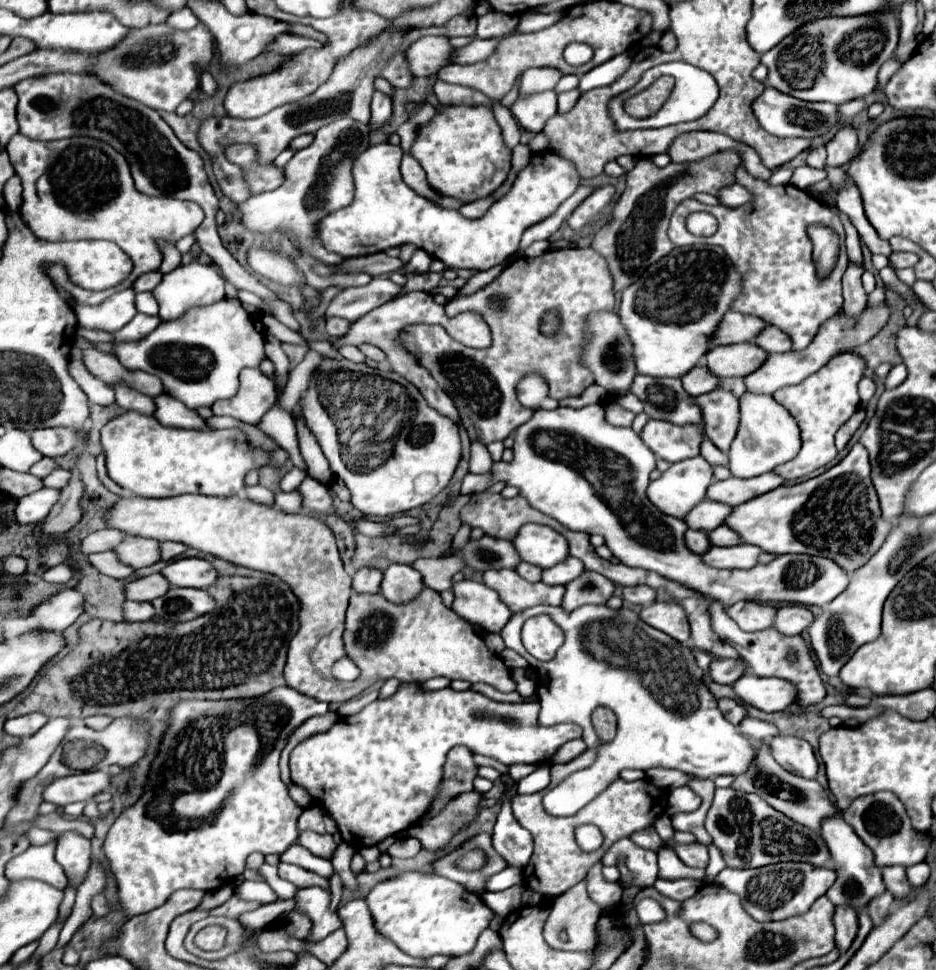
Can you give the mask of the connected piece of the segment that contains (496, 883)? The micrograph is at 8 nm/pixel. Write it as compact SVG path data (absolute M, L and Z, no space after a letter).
M507 866L505 870L501 870L499 874L491 876L489 882L487 882L487 890L491 892L499 892L503 888L511 888L515 884L521 884L523 882L523 874L519 868L513 868L513 866Z

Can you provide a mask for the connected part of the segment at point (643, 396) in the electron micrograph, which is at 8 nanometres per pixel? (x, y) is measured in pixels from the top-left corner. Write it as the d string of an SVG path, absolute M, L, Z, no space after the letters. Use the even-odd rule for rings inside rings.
M635 376L629 388L645 406L645 414L655 420L667 420L677 426L703 426L701 408L695 398L681 388L679 378Z

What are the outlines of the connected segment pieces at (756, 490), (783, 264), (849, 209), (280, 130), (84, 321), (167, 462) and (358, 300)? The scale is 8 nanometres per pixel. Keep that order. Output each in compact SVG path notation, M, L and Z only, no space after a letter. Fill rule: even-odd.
M769 472L769 474L761 474L749 480L741 480L741 478L727 478L721 482L713 482L707 488L707 498L715 500L715 502L723 502L723 504L743 504L759 494L765 494L769 490L775 490L783 484L785 480L777 478L777 474Z
M743 166L735 170L737 184L741 184L753 200L739 208L723 208L723 206L705 206L695 200L681 202L669 224L669 240L679 246L691 244L713 244L721 246L725 254L733 260L735 270L741 274L741 294L731 304L731 310L741 314L751 314L761 318L765 324L773 324L781 328L793 340L793 352L806 348L816 336L819 327L830 317L839 313L842 304L842 276L847 268L845 247L845 230L839 218L825 208L819 200L811 198L805 190L799 190L791 184L787 186L771 186L765 180L753 178ZM691 212L711 212L719 228L709 238L699 238L687 232L685 218ZM819 224L831 228L841 240L837 266L825 282L819 282L815 276L815 264L811 258L813 242L809 240L807 228Z
M823 180L819 184L813 186L815 190L819 190L821 194L829 194L829 192L835 192L835 202L837 202L837 208L849 216L849 220L853 222L853 226L857 228L861 240L867 244L867 248L873 252L873 254L885 254L889 256L891 254L891 248L889 248L889 242L887 240L881 240L877 238L877 232L875 228L869 224L867 216L865 216L863 204L861 204L861 196L857 192L855 186L851 184L845 184L843 188L837 188L833 190L833 184L829 184L829 180Z
M473 10L463 12L461 16L453 16L443 26L429 26L429 28L409 28L409 30L397 30L397 28L385 28L381 34L373 36L347 56L339 58L331 78L321 84L313 94L305 96L299 102L279 106L271 110L265 116L253 118L253 120L233 120L231 116L219 116L219 118L205 118L201 120L201 126L197 130L197 140L203 146L203 150L209 154L213 162L213 174L217 178L217 184L221 192L235 204L245 202L249 198L249 190L245 188L245 182L241 180L241 168L229 164L229 160L223 154L223 148L233 142L251 142L257 144L261 152L261 162L275 160L281 150L289 146L289 142L305 132L317 132L319 128L331 124L333 120L339 120L343 116L353 118L361 124L369 124L371 120L371 94L375 90L373 78L385 78L395 88L408 88L415 78L408 66L405 56L399 52L405 52L411 42L415 42L421 36L447 36L452 37L473 37L476 36L477 18Z
M131 288L113 294L99 306L77 306L75 308L79 328L103 330L103 332L121 330L135 314L137 314L135 292Z
M125 412L109 420L101 428L101 444L107 458L109 478L117 482L121 488L127 488L143 498L167 498L167 496L181 496L181 494L229 498L243 488L243 478L249 470L253 468L259 470L267 464L267 454L253 448L239 430L199 432L199 430L167 428L159 424L153 416L141 416L137 412Z
M375 276L367 286L345 288L341 294L337 294L327 308L327 316L345 316L345 320L357 320L365 312L401 294L403 286L397 286L385 276Z

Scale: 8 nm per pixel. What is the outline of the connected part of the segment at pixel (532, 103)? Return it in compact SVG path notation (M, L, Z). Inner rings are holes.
M553 90L519 96L511 104L511 112L521 128L529 132L541 132L545 122L557 114L557 94Z

